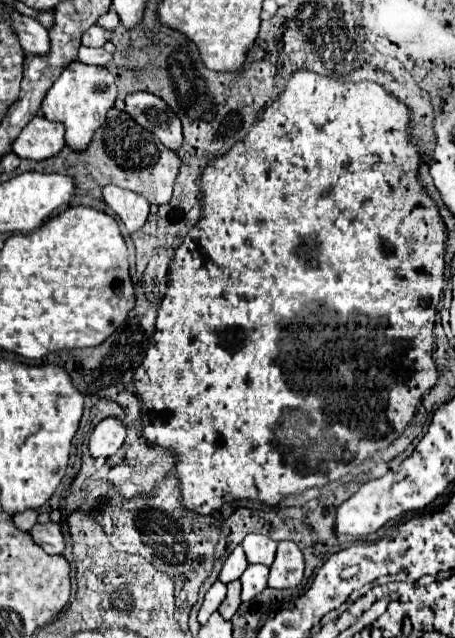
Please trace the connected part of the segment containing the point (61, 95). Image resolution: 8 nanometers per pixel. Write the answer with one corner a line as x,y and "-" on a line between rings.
73,60
49,88
41,110
47,120
65,124
65,140
73,150
83,150
87,148
93,132
105,122
105,116
113,106
115,96
117,96
115,78
105,66
91,66

